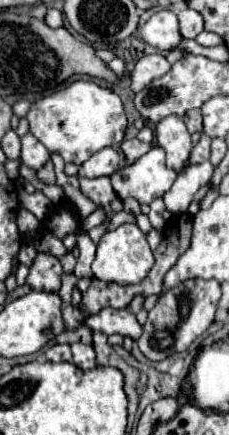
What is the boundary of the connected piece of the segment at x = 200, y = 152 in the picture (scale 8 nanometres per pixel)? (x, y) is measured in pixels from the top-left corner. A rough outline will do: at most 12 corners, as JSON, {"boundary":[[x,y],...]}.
{"boundary":[[211,136],[201,140],[191,150],[191,164],[209,160]]}

